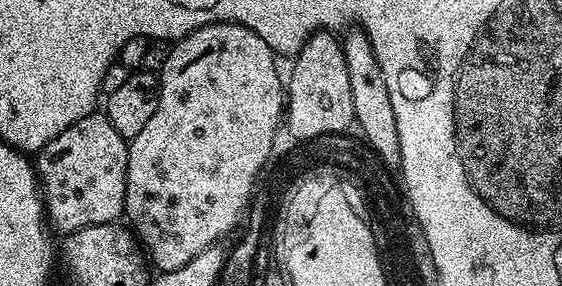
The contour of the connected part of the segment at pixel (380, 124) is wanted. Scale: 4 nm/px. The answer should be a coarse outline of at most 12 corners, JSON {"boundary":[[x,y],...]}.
{"boundary":[[367,32],[341,42],[355,123],[388,168],[399,167],[389,85]]}

